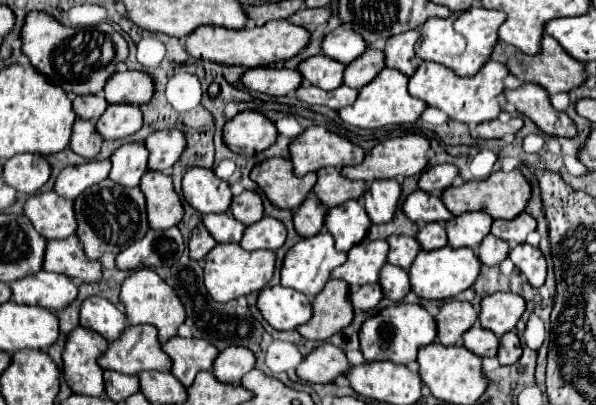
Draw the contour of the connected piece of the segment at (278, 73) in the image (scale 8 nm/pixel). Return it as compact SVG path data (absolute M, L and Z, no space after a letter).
M259 66L259 68L245 70L241 76L241 82L249 90L265 92L271 96L285 96L289 92L295 92L295 88L301 86L303 78L299 76L297 70Z

